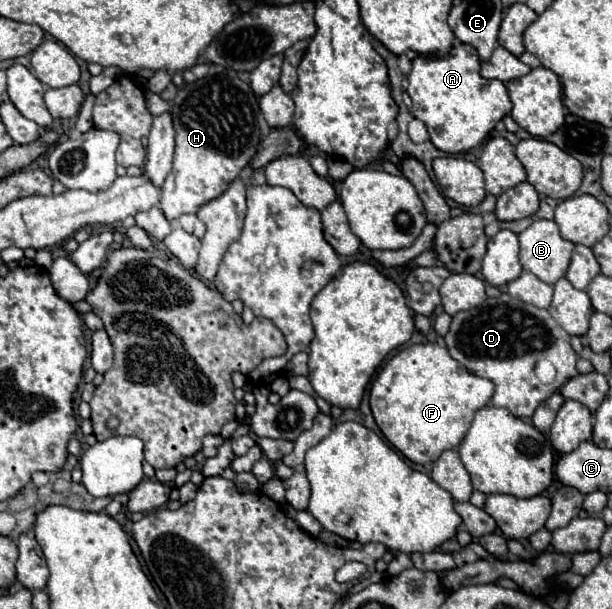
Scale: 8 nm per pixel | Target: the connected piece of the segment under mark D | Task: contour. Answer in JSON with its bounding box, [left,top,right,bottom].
[446,294,576,418]

